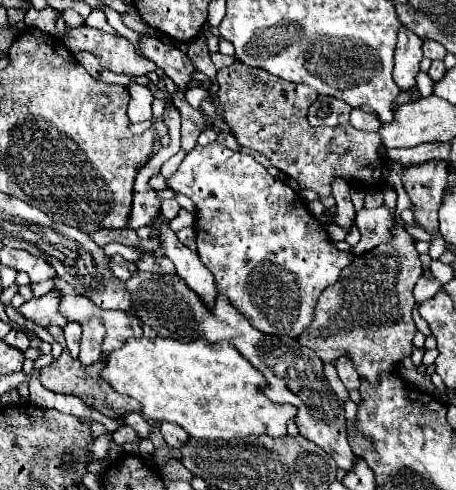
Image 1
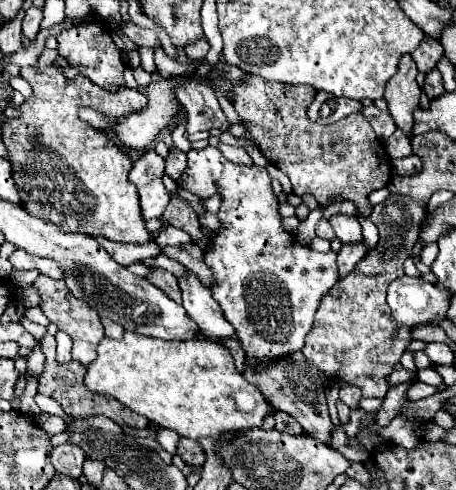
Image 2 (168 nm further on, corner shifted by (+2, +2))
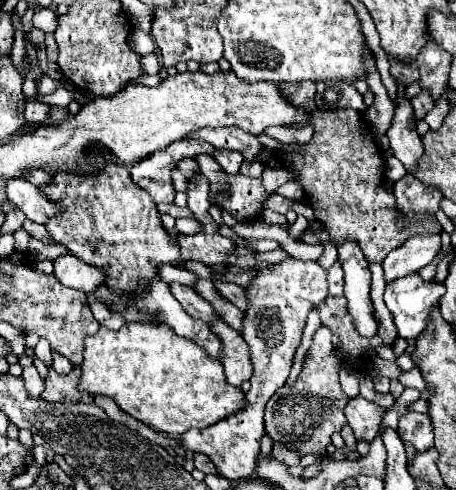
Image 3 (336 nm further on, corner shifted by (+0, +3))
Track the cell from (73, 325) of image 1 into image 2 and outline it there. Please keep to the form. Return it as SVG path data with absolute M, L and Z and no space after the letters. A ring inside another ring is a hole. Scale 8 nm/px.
M58 331L58 333L56 333L56 361L58 361L60 365L72 361L72 357L70 357L70 347L72 347L70 337L68 337L66 333Z

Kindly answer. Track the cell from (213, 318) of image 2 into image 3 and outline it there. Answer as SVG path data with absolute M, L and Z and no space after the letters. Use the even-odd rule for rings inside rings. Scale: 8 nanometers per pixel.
M222 318L212 320L208 326L222 342L220 362L224 366L226 380L232 386L240 386L244 380L250 380L252 364L248 362L248 346L244 346L244 340L240 338L240 334Z

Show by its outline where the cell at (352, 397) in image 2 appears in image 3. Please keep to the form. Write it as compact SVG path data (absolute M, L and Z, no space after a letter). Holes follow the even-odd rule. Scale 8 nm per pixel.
M356 396L356 398L348 400L344 414L346 414L348 424L354 430L356 440L372 442L372 438L376 436L376 432L380 428L380 420L386 414L386 410L374 402L368 402L362 396Z

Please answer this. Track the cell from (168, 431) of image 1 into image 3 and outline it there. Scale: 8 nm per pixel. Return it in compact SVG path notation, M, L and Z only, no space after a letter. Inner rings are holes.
M194 454L194 466L198 468L198 470L202 470L204 474L216 474L216 468L212 466L212 462L210 462L210 458L206 456L206 454Z

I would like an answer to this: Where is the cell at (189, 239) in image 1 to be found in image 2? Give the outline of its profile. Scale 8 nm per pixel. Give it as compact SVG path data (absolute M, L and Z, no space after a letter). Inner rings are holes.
M188 245L188 249L176 249L176 247L166 247L164 249L166 255L170 255L172 259L176 259L178 263L182 263L190 273L194 273L202 285L212 287L214 285L214 277L210 273L210 267L206 267L206 263L202 263L202 249L198 245Z

